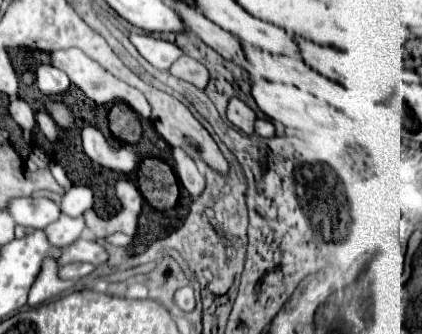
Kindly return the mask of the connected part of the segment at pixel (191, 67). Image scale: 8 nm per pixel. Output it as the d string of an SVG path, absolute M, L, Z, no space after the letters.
M183 55L171 67L171 75L179 77L183 81L189 81L189 83L193 83L199 89L205 89L207 83L209 83L209 71L205 69L205 65L199 63L199 61L195 61L193 57L187 57L187 55Z

